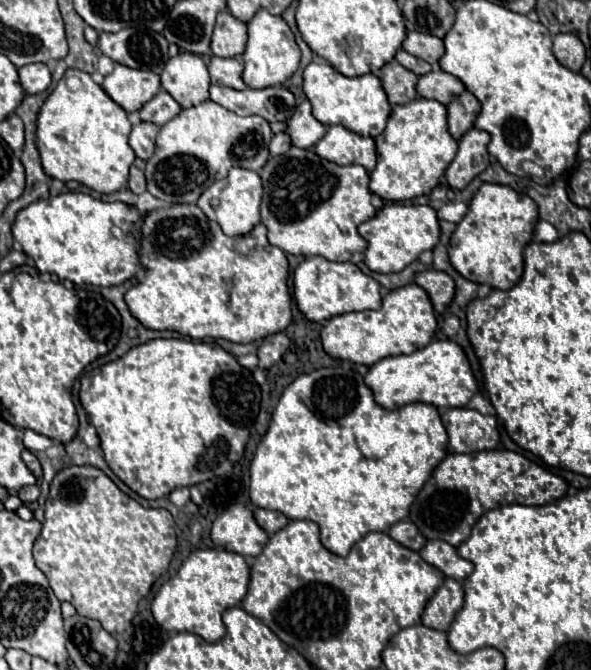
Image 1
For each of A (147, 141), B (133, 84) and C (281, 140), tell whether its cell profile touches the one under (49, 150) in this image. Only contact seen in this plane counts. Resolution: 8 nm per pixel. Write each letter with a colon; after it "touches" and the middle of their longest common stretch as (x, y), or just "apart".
A: touches (130, 145)
B: touches (113, 99)
C: apart

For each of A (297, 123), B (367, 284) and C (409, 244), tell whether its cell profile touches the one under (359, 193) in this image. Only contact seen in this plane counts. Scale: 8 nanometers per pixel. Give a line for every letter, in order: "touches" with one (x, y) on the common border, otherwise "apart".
A: touches (302, 147)
B: touches (327, 259)
C: touches (362, 223)

